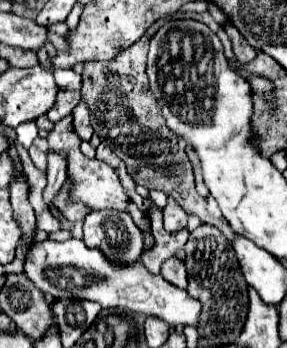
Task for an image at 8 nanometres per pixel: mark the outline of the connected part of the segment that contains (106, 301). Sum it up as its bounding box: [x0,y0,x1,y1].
[24,238,200,328]

